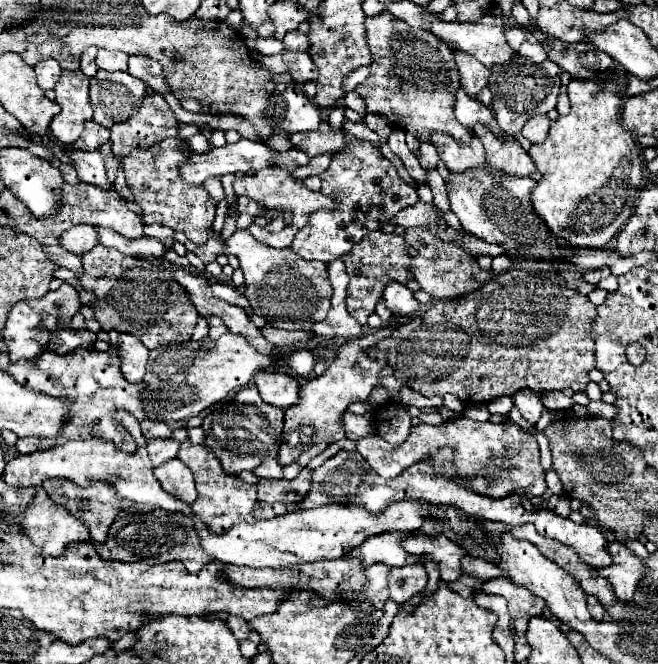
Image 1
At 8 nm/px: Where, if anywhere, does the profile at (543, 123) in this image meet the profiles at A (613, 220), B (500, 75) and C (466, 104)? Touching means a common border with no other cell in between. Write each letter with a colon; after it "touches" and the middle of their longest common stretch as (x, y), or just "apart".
A: touches (546, 137)
B: touches (531, 117)
C: apart

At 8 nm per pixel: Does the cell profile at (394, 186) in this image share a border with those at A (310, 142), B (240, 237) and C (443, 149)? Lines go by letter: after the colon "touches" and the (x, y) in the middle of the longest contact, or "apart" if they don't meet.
A: touches (346, 146)
B: touches (305, 258)
C: apart

